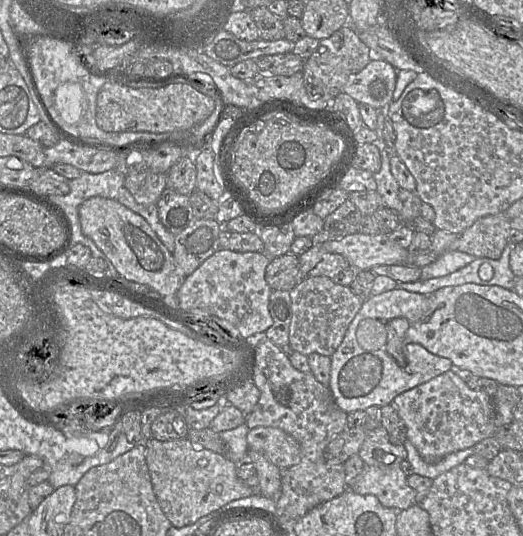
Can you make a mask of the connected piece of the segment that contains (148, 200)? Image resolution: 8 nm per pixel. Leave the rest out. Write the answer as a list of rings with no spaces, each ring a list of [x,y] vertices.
[[[145,170],[138,174],[125,176],[125,187],[137,203],[143,205],[157,204],[166,188],[166,174]]]

